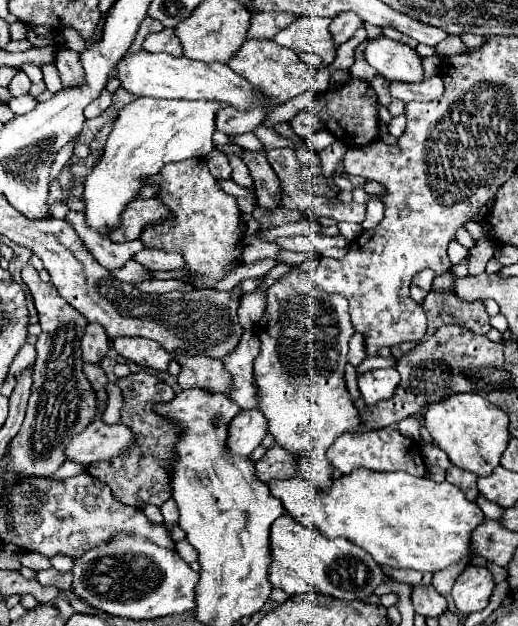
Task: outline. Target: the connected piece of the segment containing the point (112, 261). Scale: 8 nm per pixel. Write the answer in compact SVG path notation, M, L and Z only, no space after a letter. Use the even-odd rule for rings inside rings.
M70 211L66 215L66 221L70 221L76 229L76 233L80 235L80 239L84 241L84 245L90 249L92 257L106 269L118 269L124 267L126 261L132 259L132 255L136 255L138 251L146 249L146 245L140 243L140 239L136 241L126 241L126 243L112 243L110 239L98 235L96 231L88 229L84 225L84 213L76 213Z

